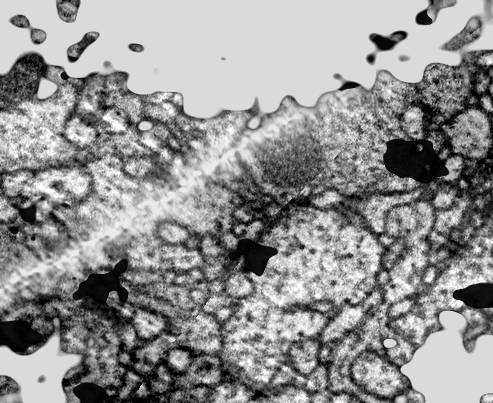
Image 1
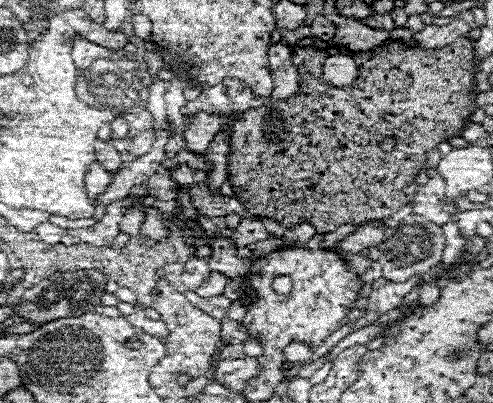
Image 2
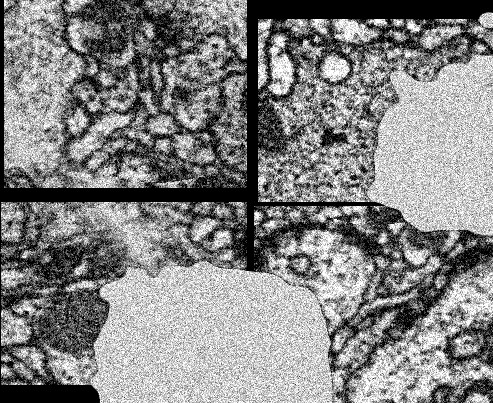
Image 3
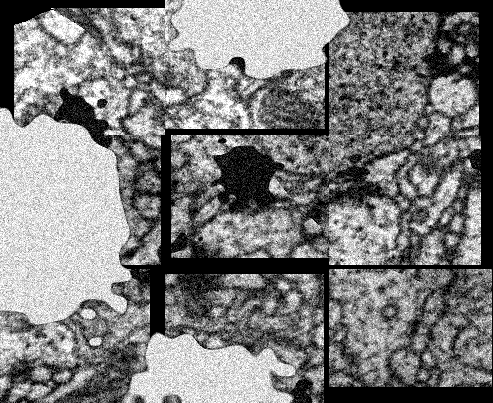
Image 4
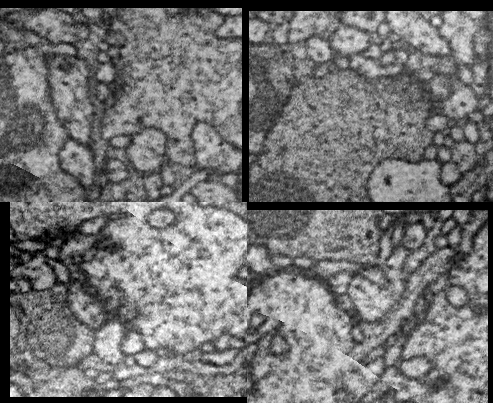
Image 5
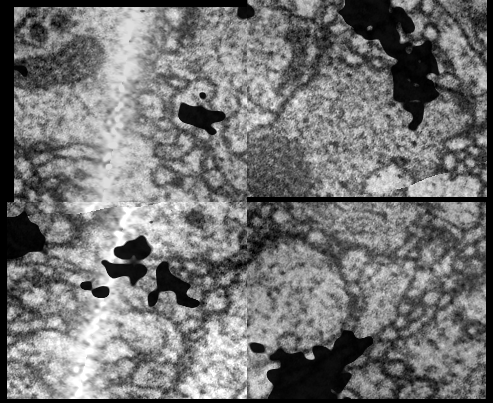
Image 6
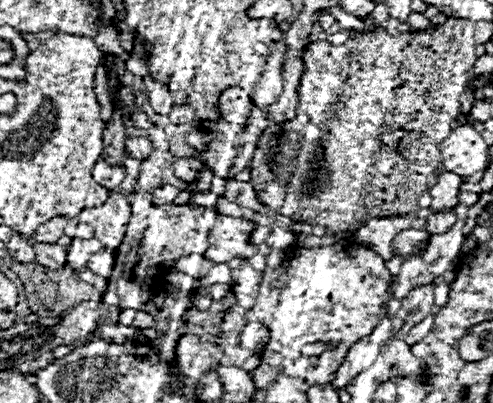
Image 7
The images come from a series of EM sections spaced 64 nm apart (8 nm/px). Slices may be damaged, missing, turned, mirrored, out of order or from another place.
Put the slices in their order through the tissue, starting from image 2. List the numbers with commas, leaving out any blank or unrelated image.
2, 3, 4, 7, 1, 6, 5

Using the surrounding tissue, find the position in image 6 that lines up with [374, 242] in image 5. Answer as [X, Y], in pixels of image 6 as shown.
[396, 238]

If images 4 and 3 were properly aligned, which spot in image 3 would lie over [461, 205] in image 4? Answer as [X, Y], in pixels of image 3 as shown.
[441, 279]

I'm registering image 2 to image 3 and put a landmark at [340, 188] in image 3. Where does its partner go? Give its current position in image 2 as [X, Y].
[354, 191]

